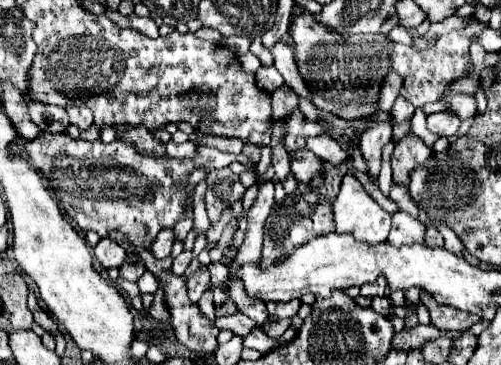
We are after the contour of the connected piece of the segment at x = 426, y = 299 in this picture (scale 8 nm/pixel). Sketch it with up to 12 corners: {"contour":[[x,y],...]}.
{"contour":[[421,293],[437,329],[467,331],[479,317],[439,305],[431,293]]}

